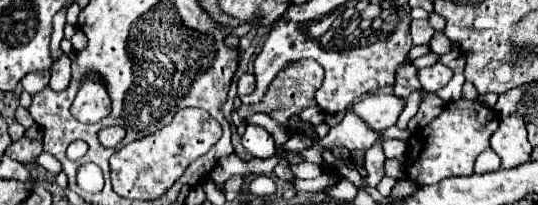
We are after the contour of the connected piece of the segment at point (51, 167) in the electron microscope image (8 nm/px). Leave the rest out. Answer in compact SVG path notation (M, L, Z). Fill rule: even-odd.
M43 151L35 161L37 161L37 165L39 165L39 167L47 169L47 171L49 171L49 173L53 173L53 175L61 173L61 163L59 163L55 157L51 157L47 151Z

